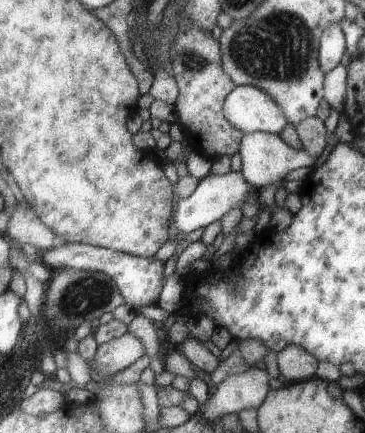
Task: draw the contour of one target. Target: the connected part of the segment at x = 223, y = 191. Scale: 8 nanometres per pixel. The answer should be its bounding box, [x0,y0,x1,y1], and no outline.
[173,170,253,236]

